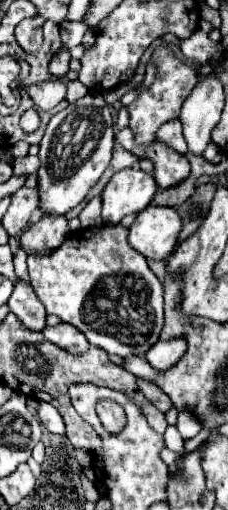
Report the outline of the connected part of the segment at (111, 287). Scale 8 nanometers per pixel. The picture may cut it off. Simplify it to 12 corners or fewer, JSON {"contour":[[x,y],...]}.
{"contour":[[129,229],[29,255],[47,313],[109,355],[145,357],[163,285]]}

